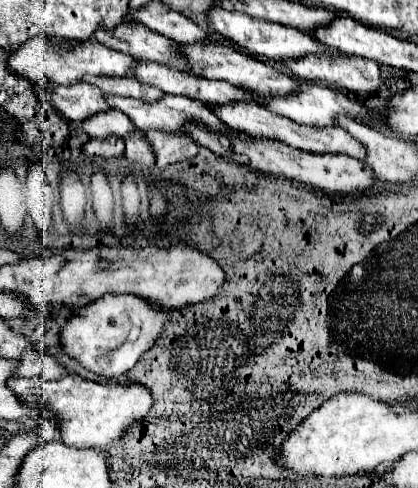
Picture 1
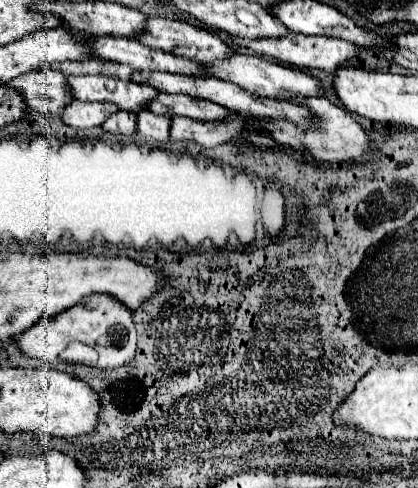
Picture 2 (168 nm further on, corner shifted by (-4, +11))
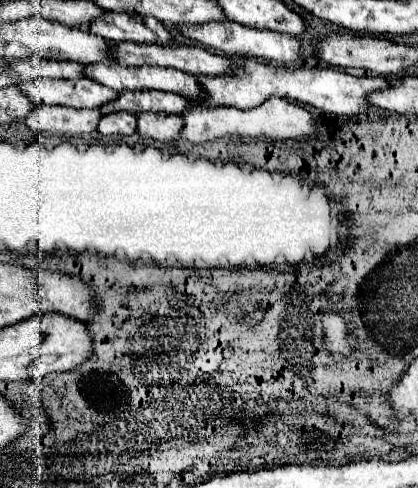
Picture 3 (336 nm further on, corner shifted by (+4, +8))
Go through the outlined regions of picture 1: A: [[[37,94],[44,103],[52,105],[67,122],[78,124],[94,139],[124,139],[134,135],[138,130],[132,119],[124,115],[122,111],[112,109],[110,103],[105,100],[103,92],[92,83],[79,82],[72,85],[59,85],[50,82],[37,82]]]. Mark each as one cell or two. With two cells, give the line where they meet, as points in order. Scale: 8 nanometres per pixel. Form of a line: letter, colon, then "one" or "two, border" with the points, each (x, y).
A: two, border (111, 109), (96, 112), (89, 118), (85, 118), (77, 123)

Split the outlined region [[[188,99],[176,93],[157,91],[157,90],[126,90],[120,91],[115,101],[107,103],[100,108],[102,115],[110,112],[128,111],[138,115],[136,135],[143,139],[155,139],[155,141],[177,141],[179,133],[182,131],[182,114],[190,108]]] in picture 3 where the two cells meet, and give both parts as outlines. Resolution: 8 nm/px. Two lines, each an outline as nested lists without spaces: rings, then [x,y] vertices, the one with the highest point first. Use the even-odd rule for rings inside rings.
[[[157,90],[120,91],[115,101],[100,108],[102,115],[110,112],[128,111],[138,115],[141,112],[183,114],[190,108],[188,99],[176,93]]]
[[[141,112],[138,116],[136,135],[155,141],[177,141],[182,127],[182,114]]]

